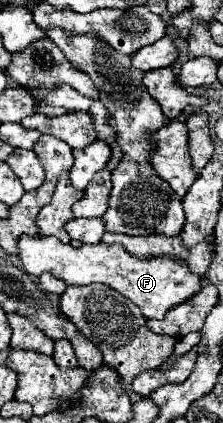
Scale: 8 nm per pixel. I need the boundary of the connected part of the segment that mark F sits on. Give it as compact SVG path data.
M22 237L18 245L22 269L30 275L42 275L50 271L54 277L68 285L102 283L128 297L146 319L164 319L166 311L174 305L182 305L202 289L202 277L194 275L186 261L178 257L146 257L138 259L130 255L122 245L82 245L74 249L64 245L58 237Z

